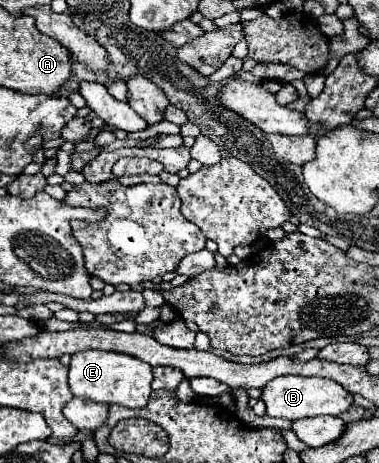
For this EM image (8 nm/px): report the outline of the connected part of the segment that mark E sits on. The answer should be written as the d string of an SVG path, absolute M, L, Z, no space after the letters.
M82 351L82 353L74 353L70 361L68 385L72 395L80 399L142 409L146 407L148 397L152 393L150 383L152 383L152 367L146 361L140 361L132 355L108 353L108 351Z

